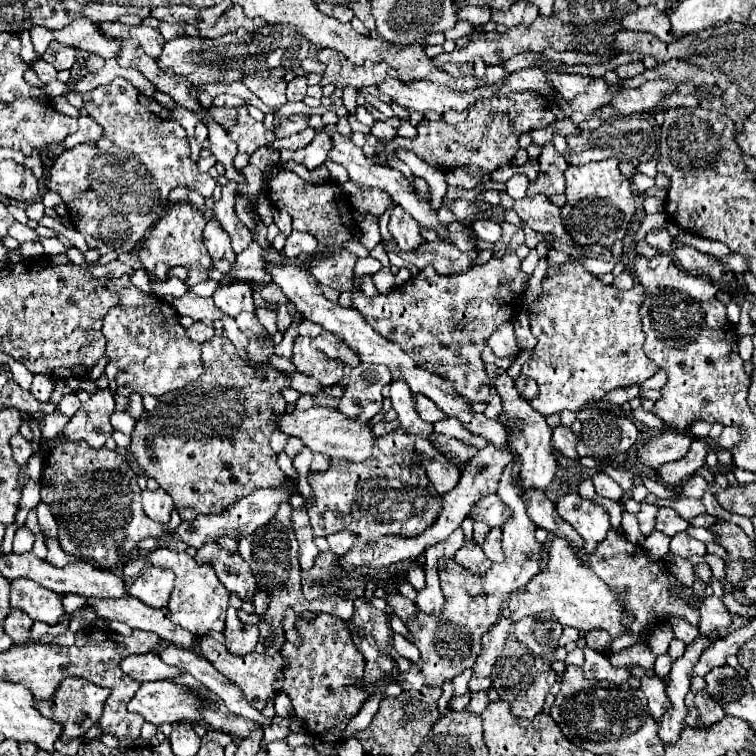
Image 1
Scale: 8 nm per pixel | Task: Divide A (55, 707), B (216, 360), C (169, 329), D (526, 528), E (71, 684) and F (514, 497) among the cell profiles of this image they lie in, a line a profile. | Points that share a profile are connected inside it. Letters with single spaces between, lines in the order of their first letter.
A E
B
C
D F

